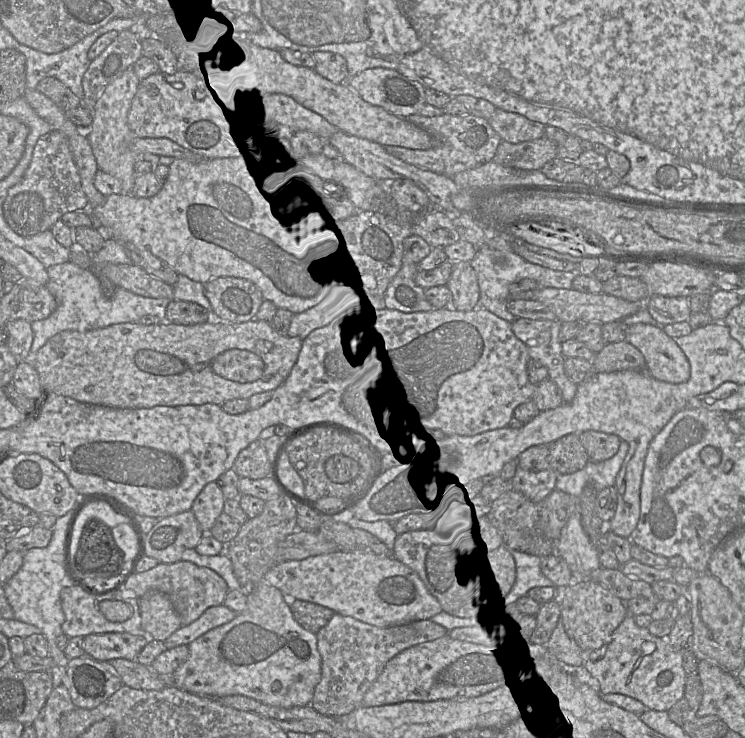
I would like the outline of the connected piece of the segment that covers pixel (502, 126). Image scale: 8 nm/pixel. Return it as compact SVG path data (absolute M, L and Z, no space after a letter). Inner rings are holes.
M495 109L488 120L501 141L522 143L543 137L544 125L513 112Z

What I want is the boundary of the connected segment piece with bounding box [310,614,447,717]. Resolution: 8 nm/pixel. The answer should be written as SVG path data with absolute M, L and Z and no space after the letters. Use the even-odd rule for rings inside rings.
M334 614L317 633L321 656L321 680L314 690L310 705L319 713L341 717L362 706L362 700L387 662L403 650L447 634L443 626L427 620L403 625L377 627L350 616Z

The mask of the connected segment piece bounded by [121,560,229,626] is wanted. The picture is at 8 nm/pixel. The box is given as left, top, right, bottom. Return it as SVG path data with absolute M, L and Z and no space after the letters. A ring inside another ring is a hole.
M180 560L176 563L159 563L148 571L134 574L121 590L128 592L130 598L138 599L150 591L166 594L181 619L181 625L187 626L208 608L222 605L229 588L225 580L213 570Z

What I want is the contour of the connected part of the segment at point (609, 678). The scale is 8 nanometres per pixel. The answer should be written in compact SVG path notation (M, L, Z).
M627 614L612 635L602 659L586 661L584 668L598 682L601 694L621 694L640 701L648 710L668 711L684 695L686 674L682 666L682 652L666 638L650 634L647 628L635 624L634 616Z

